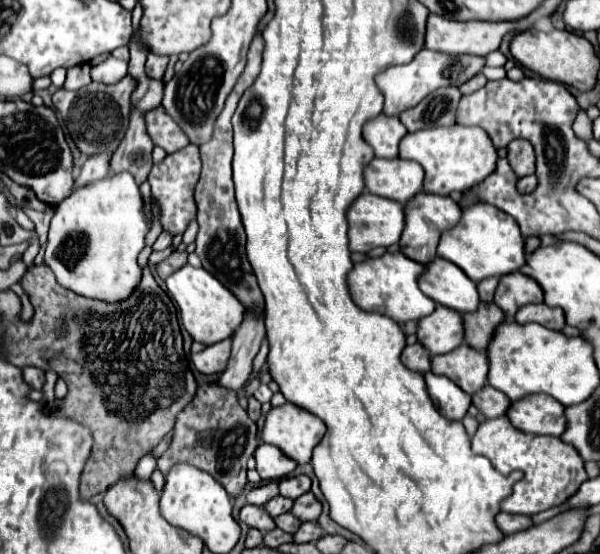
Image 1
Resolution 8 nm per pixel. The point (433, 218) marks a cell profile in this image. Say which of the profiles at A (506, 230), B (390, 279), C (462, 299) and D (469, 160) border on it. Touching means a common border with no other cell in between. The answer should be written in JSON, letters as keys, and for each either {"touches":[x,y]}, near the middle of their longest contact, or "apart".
{"A":{"touches":[447,230]},"B":{"touches":[411,258]},"C":{"touches":[431,262]},"D":{"touches":[436,194]}}

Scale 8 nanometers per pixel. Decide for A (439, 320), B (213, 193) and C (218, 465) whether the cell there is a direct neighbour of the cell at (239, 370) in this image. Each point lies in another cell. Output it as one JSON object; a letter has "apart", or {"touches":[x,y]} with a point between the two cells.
{"A":"apart","B":{"touches":[254,314]},"C":{"touches":[226,389]}}

